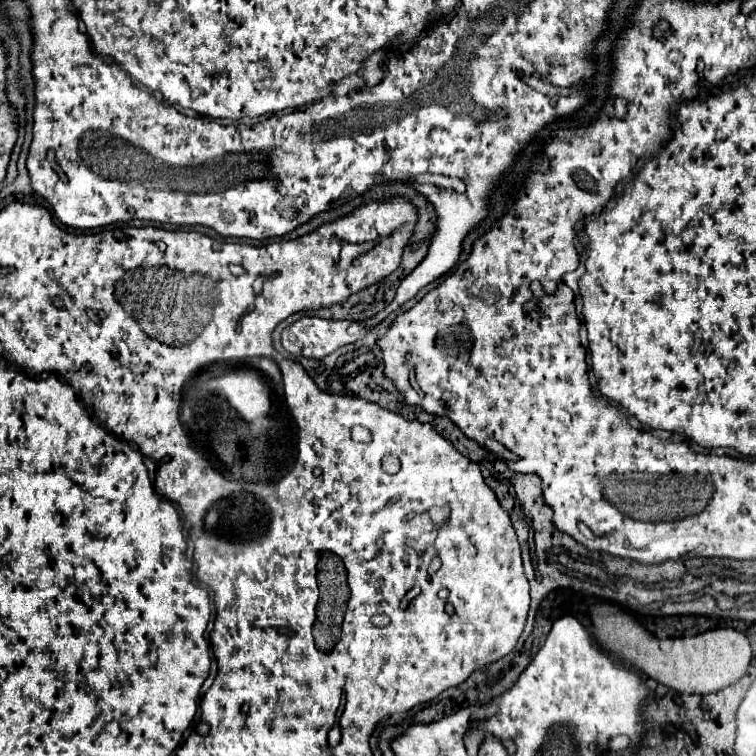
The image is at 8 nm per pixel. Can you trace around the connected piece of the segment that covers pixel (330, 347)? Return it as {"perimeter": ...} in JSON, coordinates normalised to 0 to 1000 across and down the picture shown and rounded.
{"perimeter":[[[401,419],[374,438],[372,451],[385,470],[427,475],[448,459],[467,454],[467,443],[459,440],[459,433],[462,425]]]}

